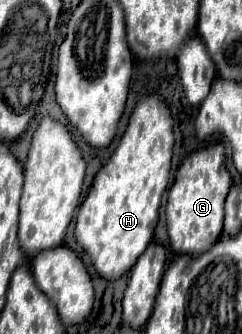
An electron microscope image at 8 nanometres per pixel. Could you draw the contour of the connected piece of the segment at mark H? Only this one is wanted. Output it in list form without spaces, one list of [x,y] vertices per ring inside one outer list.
[[[157,93],[141,97],[131,111],[127,131],[123,133],[117,149],[113,151],[109,161],[101,167],[101,171],[95,175],[89,193],[77,211],[75,239],[87,251],[87,255],[93,261],[95,271],[103,279],[119,279],[123,273],[127,273],[135,265],[139,255],[147,249],[149,241],[153,239],[153,231],[159,219],[161,197],[169,185],[173,141],[175,141],[173,139],[173,119],[171,119],[171,111],[167,103]]]

